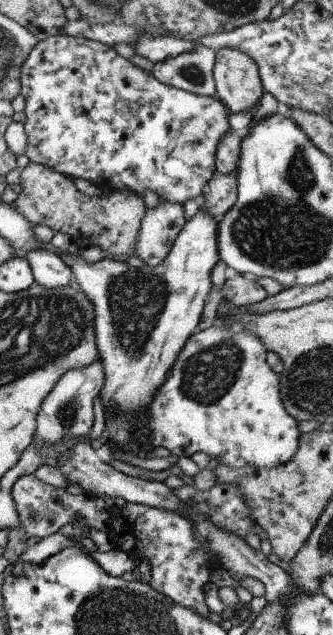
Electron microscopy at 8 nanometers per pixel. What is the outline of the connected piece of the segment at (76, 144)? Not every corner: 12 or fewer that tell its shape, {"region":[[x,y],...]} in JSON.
{"region":[[97,41],[21,64],[24,155],[200,199],[230,130],[211,96]]}

